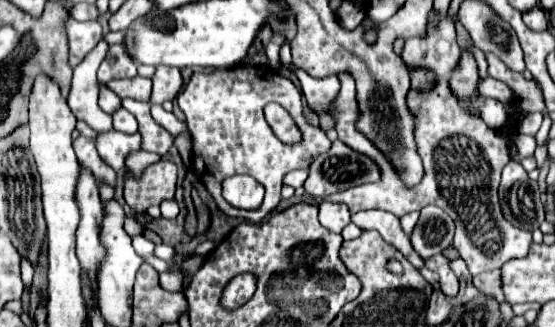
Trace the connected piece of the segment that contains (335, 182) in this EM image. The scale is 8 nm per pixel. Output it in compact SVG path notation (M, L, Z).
M334 140L332 148L320 154L308 168L308 180L304 182L304 188L314 198L326 198L338 190L346 190L356 184L368 184L368 182L378 182L378 180L380 180L380 166L372 162L372 158L352 150L350 146L344 146L344 142L340 140Z

